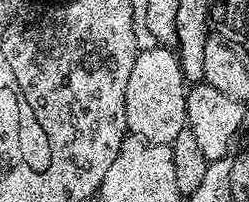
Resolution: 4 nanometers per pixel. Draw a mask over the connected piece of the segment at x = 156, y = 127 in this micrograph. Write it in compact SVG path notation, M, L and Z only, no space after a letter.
M154 47L151 53L139 52L132 75L128 75L126 88L126 127L133 136L151 141L154 145L169 145L180 135L180 131L187 128L186 123L186 95L188 82L180 71L180 63L175 52L162 47Z

